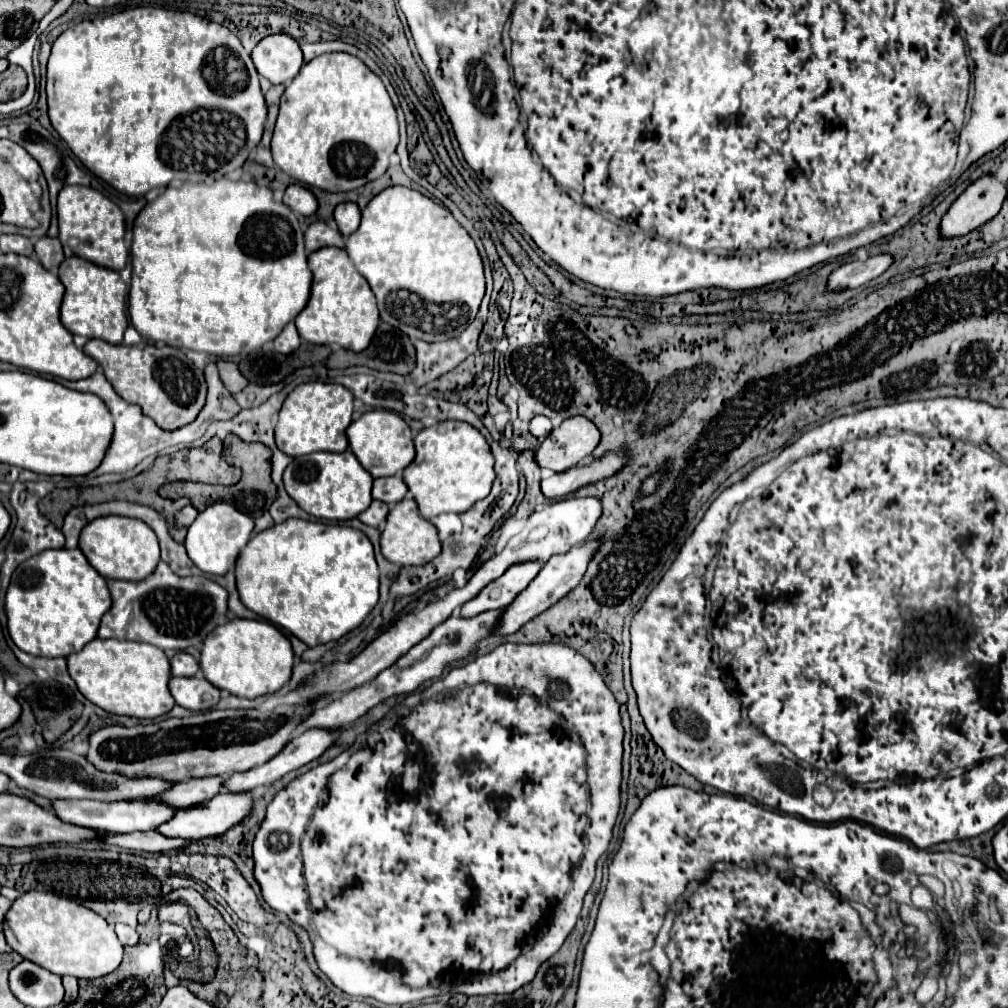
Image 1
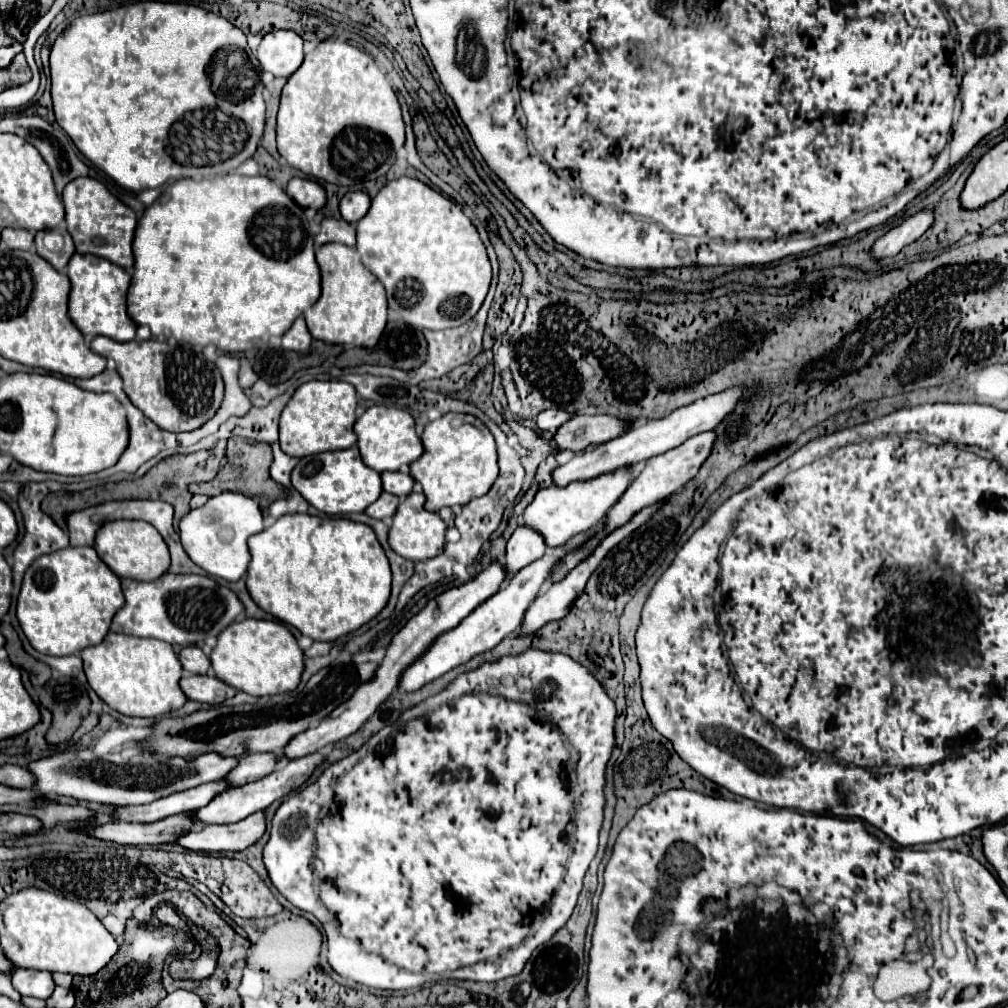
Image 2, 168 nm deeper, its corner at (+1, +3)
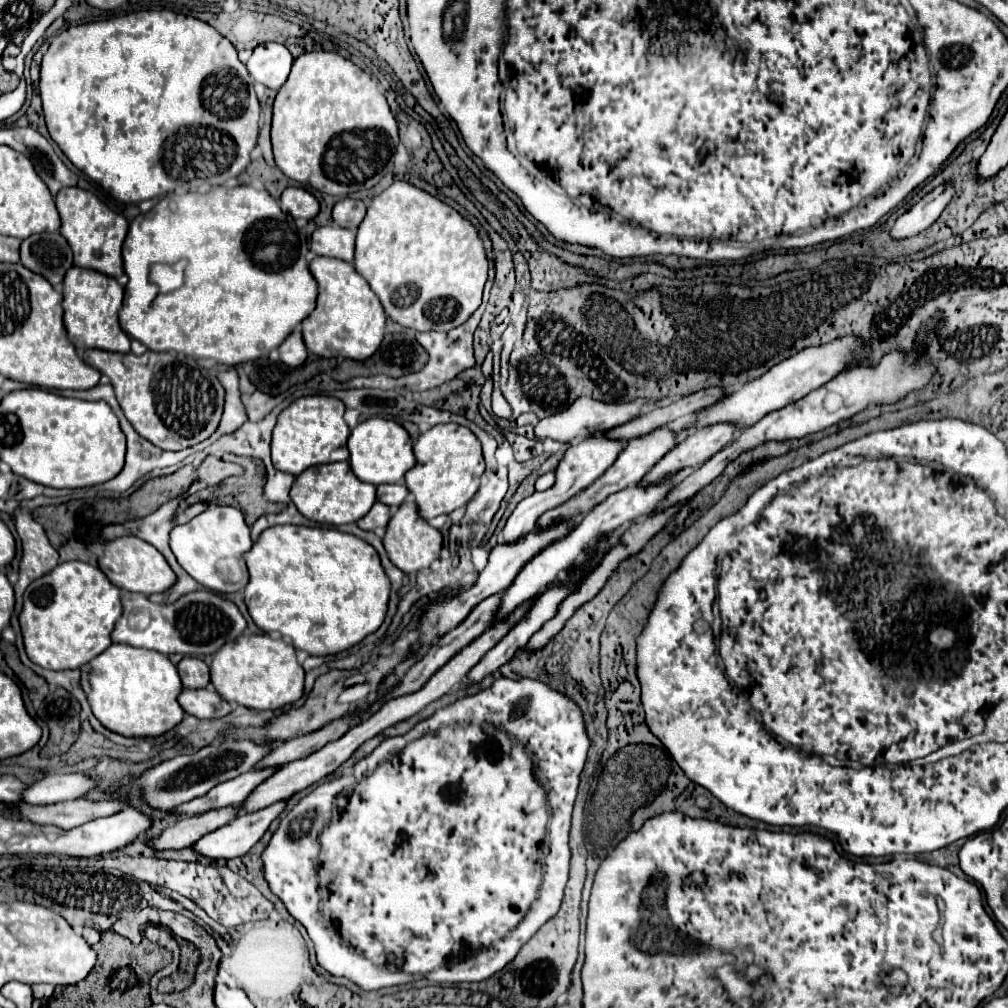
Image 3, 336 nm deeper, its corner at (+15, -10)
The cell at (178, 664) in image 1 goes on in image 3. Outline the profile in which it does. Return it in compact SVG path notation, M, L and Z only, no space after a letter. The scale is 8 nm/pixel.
M183 658L179 664L179 674L185 688L207 688L211 682L209 666L199 658Z

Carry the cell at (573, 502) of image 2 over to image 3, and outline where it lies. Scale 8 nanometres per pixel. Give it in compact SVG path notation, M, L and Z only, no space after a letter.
M661 426L661 428L649 432L649 434L641 436L641 438L629 440L629 442L627 442L627 448L619 454L619 458L613 462L613 466L609 466L609 470L607 470L597 482L593 482L583 494L571 498L571 500L565 502L563 506L545 512L545 514L539 518L537 526L539 526L539 528L545 528L545 526L549 526L549 524L553 524L553 522L557 522L557 520L563 520L563 518L565 518L565 520L579 518L579 516L583 516L585 512L589 512L593 506L597 506L601 500L605 500L607 496L611 496L611 494L615 494L615 492L619 492L619 490L623 490L623 488L627 488L627 486L633 486L633 484L639 482L671 448L675 448L677 436L679 436L677 430L671 430L671 428L667 428L667 426Z

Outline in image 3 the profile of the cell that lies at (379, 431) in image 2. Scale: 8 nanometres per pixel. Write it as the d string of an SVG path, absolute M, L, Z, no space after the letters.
M369 418L361 424L357 424L349 436L349 464L353 472L359 476L359 480L371 482L375 486L387 484L387 482L401 482L403 476L415 466L415 454L413 454L413 440L409 432L385 418Z

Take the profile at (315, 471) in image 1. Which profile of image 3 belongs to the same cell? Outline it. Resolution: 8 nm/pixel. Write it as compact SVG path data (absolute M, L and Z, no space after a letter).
M331 462L331 464L319 464L307 468L303 474L295 478L295 484L291 488L291 500L297 506L297 510L319 524L349 524L357 522L361 516L365 516L371 506L375 504L375 486L361 482L349 462Z

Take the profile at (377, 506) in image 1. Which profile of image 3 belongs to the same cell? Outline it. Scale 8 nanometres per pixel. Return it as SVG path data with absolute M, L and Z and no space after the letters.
M373 504L373 508L369 510L369 516L363 516L357 526L361 530L375 530L375 528L385 528L387 522L391 520L391 508L387 504Z

